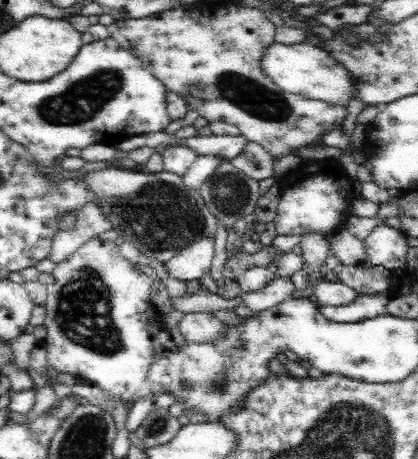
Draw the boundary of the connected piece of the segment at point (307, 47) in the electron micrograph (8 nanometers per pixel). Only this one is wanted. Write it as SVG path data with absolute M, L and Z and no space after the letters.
M274 42L262 58L264 74L270 76L282 90L290 94L303 96L310 100L320 100L328 106L346 108L349 102L356 100L358 87L356 79L344 64L332 57L326 49L314 43L280 44Z

